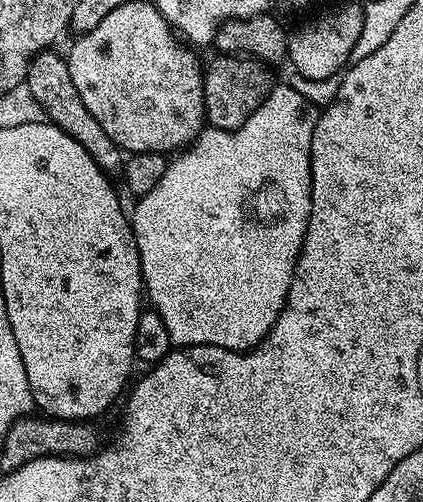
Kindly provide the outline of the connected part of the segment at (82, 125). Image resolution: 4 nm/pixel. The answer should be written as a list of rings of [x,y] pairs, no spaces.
[[[45,50],[32,58],[31,63],[28,64],[26,85],[30,88],[34,99],[46,112],[49,121],[70,134],[79,145],[82,145],[103,172],[107,168],[122,170],[124,161],[122,150],[95,121],[90,110],[83,105],[82,98],[79,97],[78,90],[74,87],[67,59],[63,55],[58,56],[55,52],[54,50]]]

